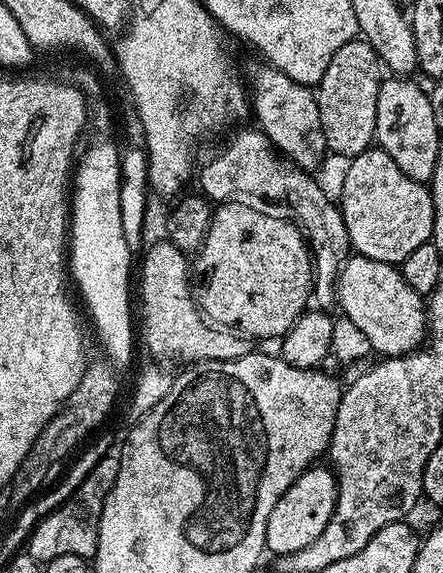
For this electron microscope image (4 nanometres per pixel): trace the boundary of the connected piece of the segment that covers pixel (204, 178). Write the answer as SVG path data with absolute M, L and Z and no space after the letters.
M257 132L256 153L248 154L240 145L228 145L209 165L199 166L199 192L209 202L236 201L246 207L267 210L268 200L277 197L288 204L287 212L298 222L312 254L311 300L315 308L328 311L336 305L336 284L342 266L353 252L350 235L346 231L344 214L337 202L328 198L328 193L315 181L311 172L299 169L292 161L285 159L265 133Z

